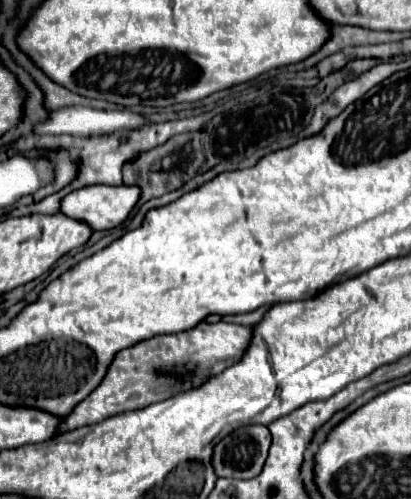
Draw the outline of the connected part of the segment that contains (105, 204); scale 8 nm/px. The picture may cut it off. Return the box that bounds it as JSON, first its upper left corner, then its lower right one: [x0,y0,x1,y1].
[59,186,139,230]

